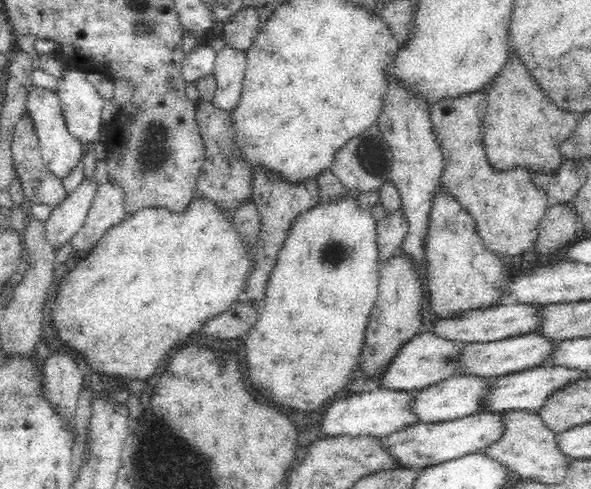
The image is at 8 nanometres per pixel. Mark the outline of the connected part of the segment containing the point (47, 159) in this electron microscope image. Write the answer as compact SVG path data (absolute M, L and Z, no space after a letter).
M31 85L29 89L25 89L25 99L23 100L25 100L25 112L27 112L29 120L33 122L33 129L37 134L45 168L57 177L65 178L73 169L81 166L79 163L83 155L82 145L67 132L58 95L45 88Z

